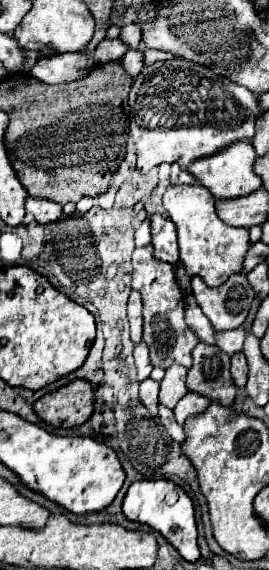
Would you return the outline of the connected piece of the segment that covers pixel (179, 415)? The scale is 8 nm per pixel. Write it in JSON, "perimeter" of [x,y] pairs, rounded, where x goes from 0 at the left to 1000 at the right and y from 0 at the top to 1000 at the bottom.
{"perimeter":[[[703,686],[695,693],[680,693],[680,700],[673,700],[673,704],[658,707],[658,714],[643,718],[643,721],[651,721],[651,735],[680,746],[680,739],[688,739],[695,732],[747,725],[770,711],[777,711],[777,700],[770,700],[770,696],[725,693],[725,689]]]}

